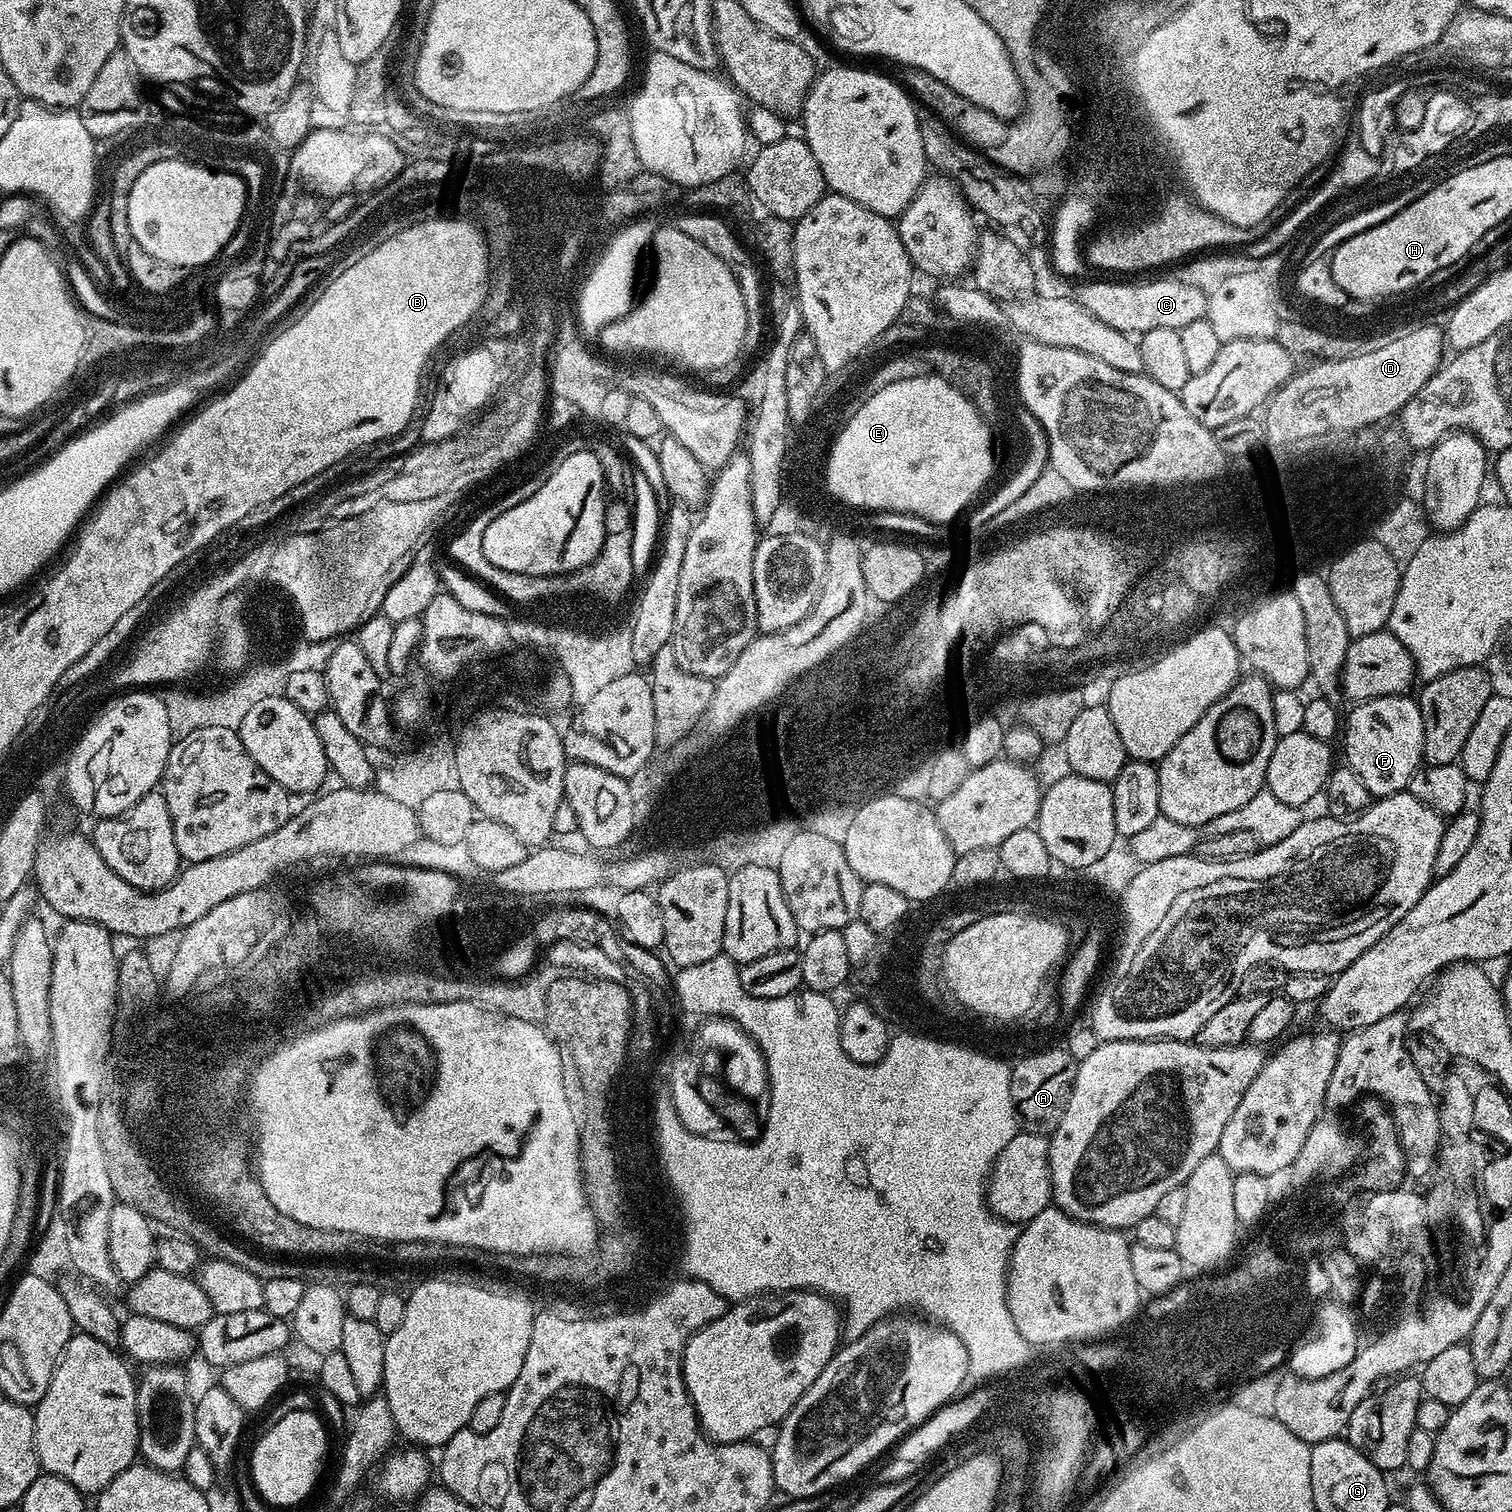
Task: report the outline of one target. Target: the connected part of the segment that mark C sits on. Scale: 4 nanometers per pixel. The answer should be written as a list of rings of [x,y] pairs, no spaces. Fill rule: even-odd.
[[[1166,278],[1142,284],[1110,283],[1102,280],[1086,282],[1088,281],[1075,287],[1074,298],[1096,318],[1102,319],[1102,322],[1120,332],[1139,334],[1159,327],[1180,330],[1182,326],[1205,319],[1207,315],[1207,293],[1180,278],[1179,280]]]

